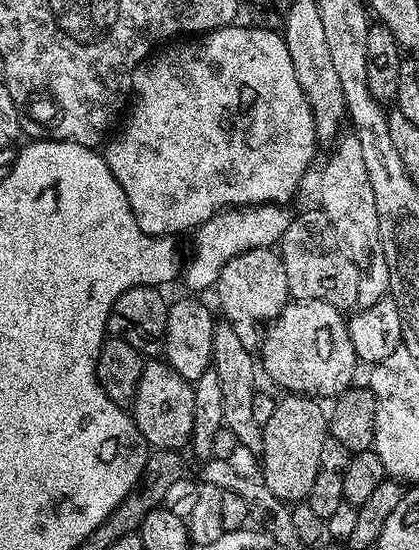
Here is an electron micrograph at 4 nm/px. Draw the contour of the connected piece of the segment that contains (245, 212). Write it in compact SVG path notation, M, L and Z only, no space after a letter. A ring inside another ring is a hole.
M241 205L228 207L215 213L195 230L196 242L192 245L192 262L182 269L182 281L192 289L211 290L215 286L218 275L230 259L242 255L251 249L272 249L279 246L282 235L286 235L286 227L290 227L293 219L291 212L282 205Z

